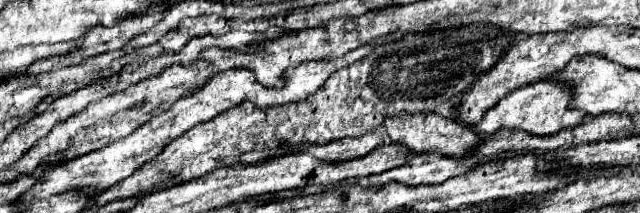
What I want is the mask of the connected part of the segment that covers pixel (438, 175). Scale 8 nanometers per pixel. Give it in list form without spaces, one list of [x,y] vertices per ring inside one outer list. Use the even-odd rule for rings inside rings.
[[[412,154],[404,166],[386,170],[382,174],[372,174],[364,178],[364,186],[368,188],[382,188],[390,182],[400,182],[406,186],[420,186],[420,184],[440,184],[452,176],[460,176],[474,168],[478,162],[448,162],[448,158],[440,158],[440,154]]]

